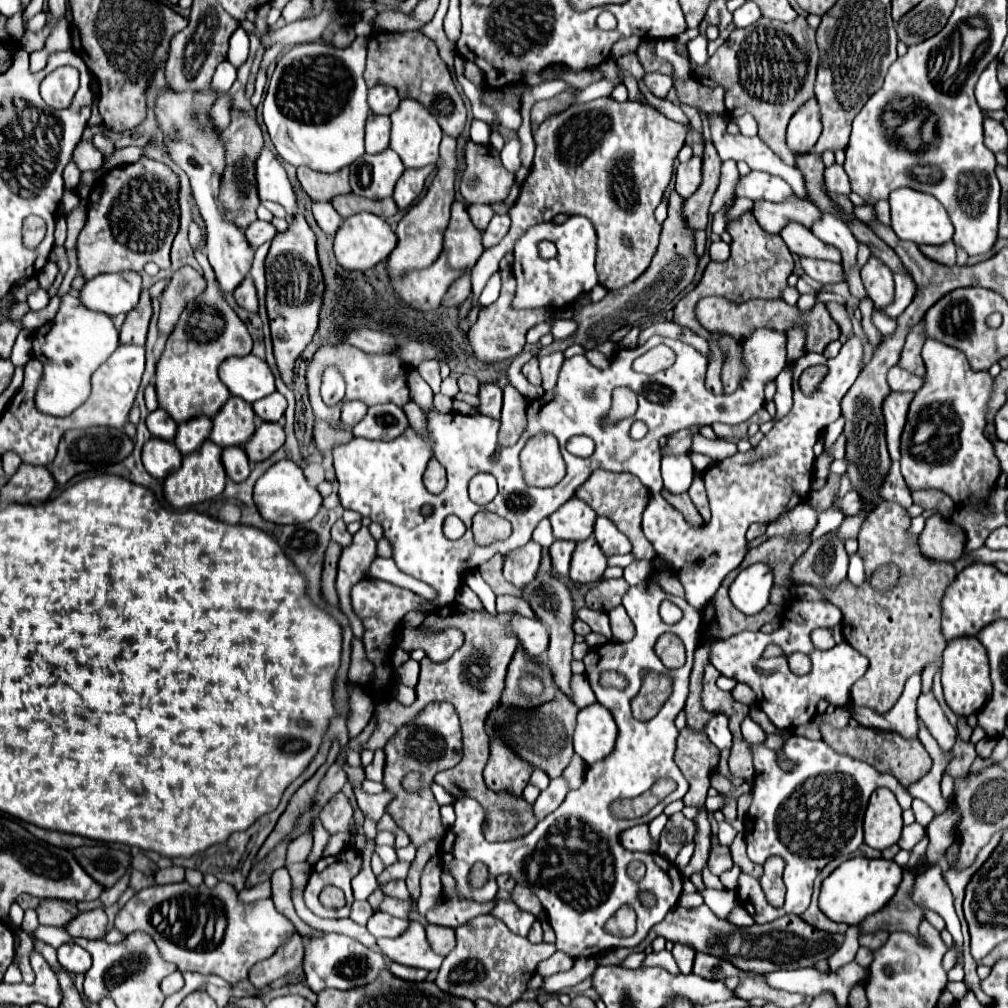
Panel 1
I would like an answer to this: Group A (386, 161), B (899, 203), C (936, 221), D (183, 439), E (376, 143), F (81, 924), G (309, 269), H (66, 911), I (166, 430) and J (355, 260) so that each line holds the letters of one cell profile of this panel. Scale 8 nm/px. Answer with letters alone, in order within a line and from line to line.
A
B C
D
E
F
G
H
I
J

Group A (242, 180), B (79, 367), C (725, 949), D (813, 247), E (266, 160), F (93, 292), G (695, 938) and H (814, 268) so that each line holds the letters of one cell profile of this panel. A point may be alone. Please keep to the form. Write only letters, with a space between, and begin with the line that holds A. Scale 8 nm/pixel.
A
B
C G
D
E
F
H

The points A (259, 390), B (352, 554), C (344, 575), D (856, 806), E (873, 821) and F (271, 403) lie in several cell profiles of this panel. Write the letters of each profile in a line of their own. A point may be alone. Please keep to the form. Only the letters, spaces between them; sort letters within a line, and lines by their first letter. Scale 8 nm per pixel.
A
B C
D
E
F

